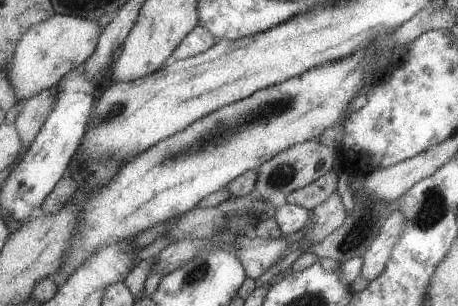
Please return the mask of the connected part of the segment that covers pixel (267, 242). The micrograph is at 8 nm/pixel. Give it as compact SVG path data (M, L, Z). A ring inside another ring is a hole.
M245 235L240 238L240 259L245 263L248 275L257 280L269 268L273 268L287 248L294 248L286 242L283 236L280 239L266 239L263 237L251 238Z

